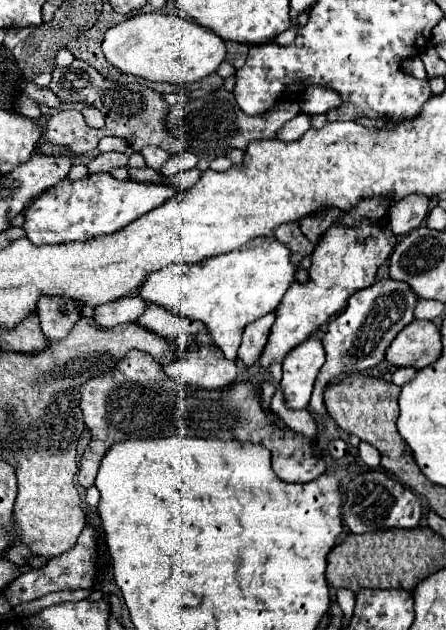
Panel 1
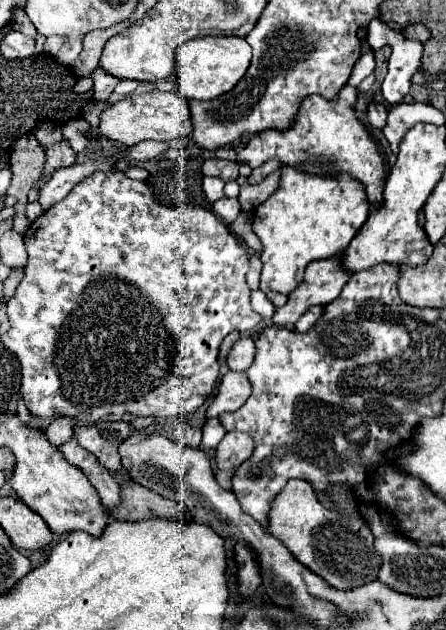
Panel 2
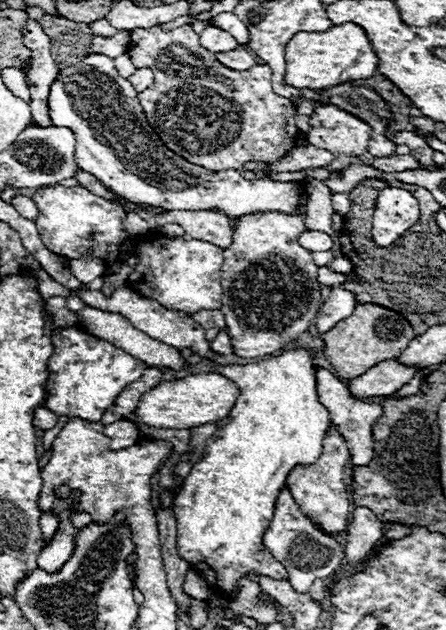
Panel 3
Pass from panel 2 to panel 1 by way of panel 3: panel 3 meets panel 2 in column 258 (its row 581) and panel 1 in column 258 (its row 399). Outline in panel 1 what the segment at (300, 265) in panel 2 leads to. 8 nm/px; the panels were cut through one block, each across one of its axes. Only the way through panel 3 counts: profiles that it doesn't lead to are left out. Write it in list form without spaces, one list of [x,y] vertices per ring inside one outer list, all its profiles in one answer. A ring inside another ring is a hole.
[[[274,236],[254,238],[246,246],[208,258],[200,264],[170,264],[146,276],[138,288],[138,296],[144,302],[152,302],[184,318],[198,320],[204,324],[206,334],[224,352],[226,358],[234,360],[240,348],[242,328],[268,312],[274,312],[294,282],[294,268],[288,260],[290,252]]]

